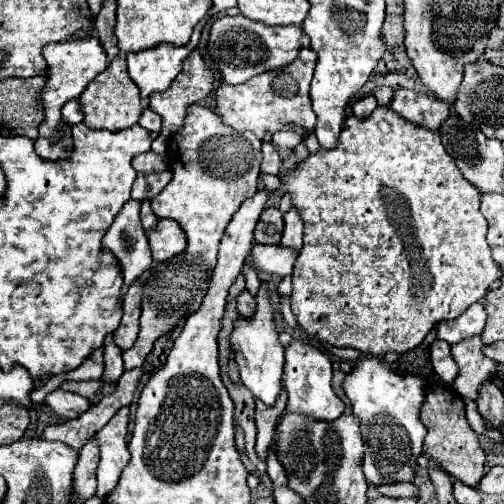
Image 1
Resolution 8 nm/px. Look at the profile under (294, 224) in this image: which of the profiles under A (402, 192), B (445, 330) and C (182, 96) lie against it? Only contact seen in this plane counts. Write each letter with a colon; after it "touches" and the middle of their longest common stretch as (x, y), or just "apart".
A: touches (303, 224)
B: apart
C: apart

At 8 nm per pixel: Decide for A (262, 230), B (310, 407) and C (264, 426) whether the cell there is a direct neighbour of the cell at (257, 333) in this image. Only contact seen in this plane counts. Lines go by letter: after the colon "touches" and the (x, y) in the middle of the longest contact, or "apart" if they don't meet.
A: apart
B: touches (283, 370)
C: touches (268, 404)

